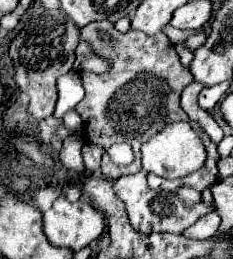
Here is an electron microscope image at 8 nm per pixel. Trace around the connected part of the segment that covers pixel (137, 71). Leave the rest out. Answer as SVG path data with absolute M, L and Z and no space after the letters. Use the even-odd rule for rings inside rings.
M108 20L95 21L85 26L81 30L81 40L87 40L93 48L101 48L101 30L107 30L107 34L111 36L111 42L107 42L107 50L103 50L105 58L111 58L113 66L109 72L105 74L89 74L85 72L81 78L83 78L83 84L85 84L85 98L77 104L77 112L81 114L83 118L83 124L85 124L85 140L87 142L93 142L93 144L101 144L103 148L109 148L113 142L127 142L131 144L133 148L133 164L131 166L115 166L113 160L109 158L109 154L103 154L103 162L101 162L101 172L103 176L107 178L113 178L117 180L119 176L125 176L125 174L135 174L141 170L141 158L139 158L139 148L141 148L141 142L145 138L151 138L151 134L155 132L149 132L149 126L157 126L157 130L161 130L161 126L165 126L167 122L175 122L175 120L185 120L189 122L189 116L181 110L179 106L179 96L183 92L183 88L187 84L191 84L193 76L189 72L189 68L185 68L181 62L179 62L179 56L173 48L173 44L167 40L167 36L163 32L155 34L155 36L147 36L147 34L141 34L141 32L135 32L135 30L129 30L127 34L121 34L114 28L114 24Z

